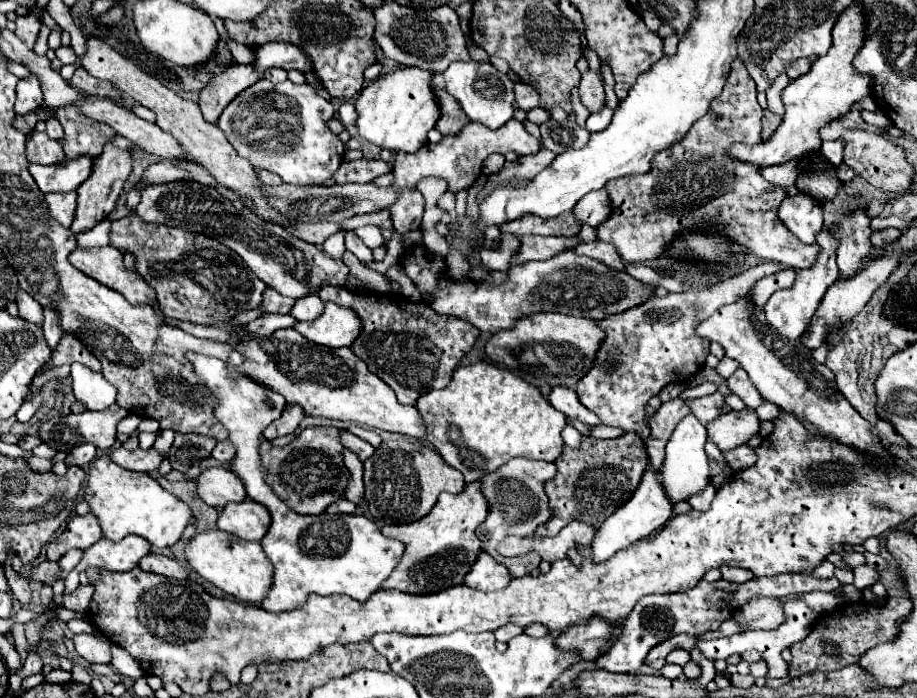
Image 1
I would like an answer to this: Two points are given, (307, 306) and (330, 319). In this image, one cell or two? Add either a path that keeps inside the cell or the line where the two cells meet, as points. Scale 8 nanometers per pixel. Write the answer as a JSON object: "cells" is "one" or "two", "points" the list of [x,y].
{"cells":"two","points":[[295,322],[314,321],[314,319],[320,317],[320,315],[324,312],[325,303]]}

